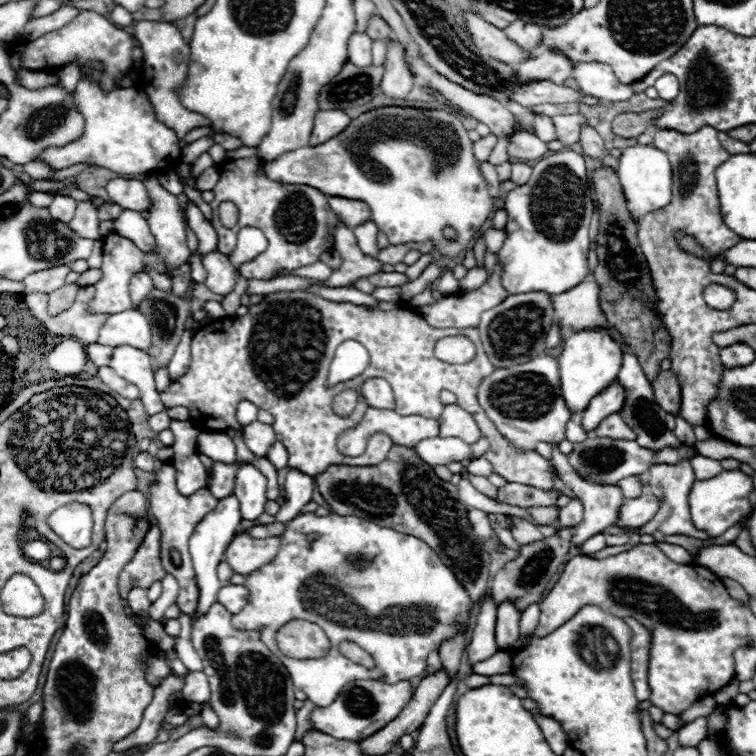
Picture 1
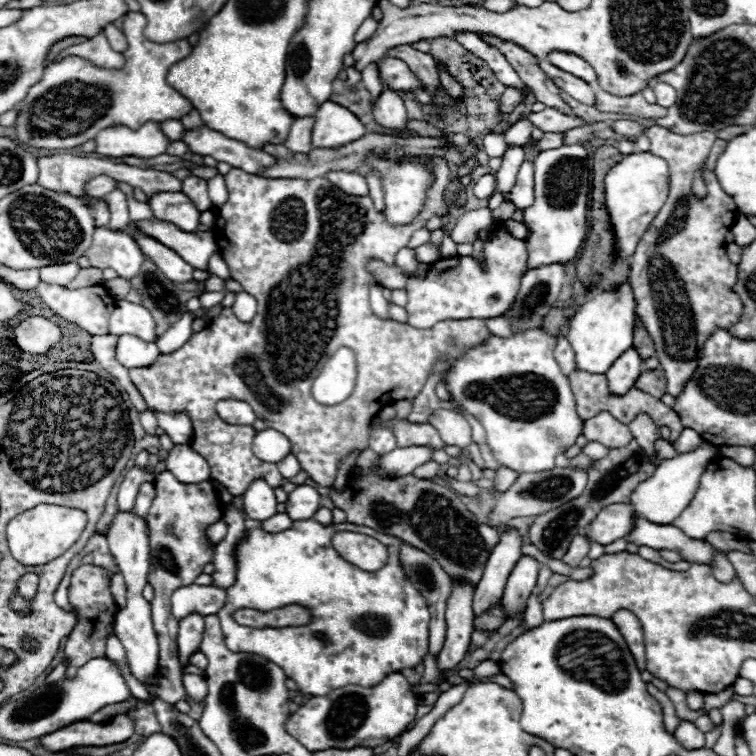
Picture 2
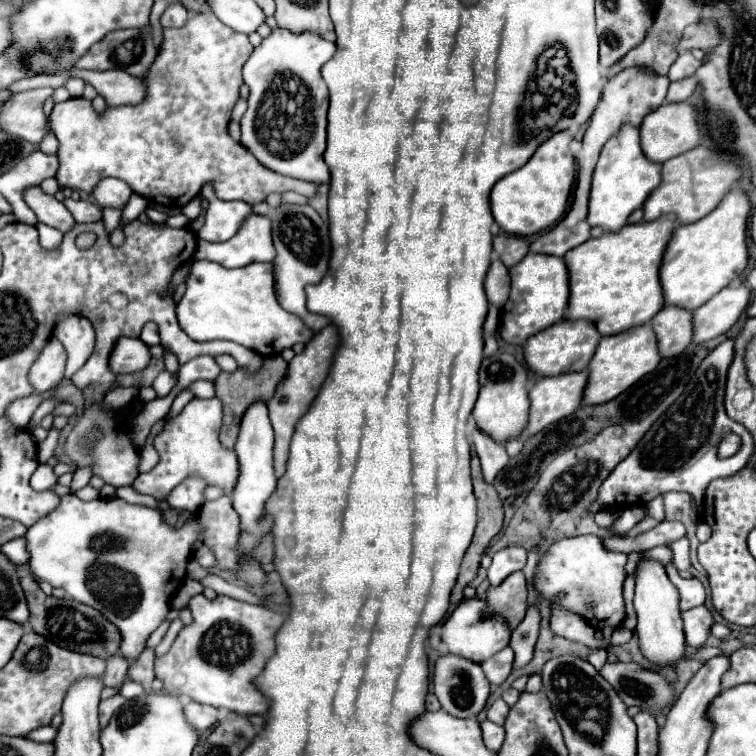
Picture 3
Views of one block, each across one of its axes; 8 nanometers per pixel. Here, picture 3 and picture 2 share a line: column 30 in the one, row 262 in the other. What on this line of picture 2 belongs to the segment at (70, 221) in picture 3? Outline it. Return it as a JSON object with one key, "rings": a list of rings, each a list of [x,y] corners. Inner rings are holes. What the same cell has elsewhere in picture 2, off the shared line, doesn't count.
{"rings":[[[140,220],[134,224],[140,232],[156,238],[158,242],[168,246],[176,254],[180,254],[190,266],[198,270],[208,270],[210,256],[218,252],[218,244],[212,232],[182,232],[174,224],[160,222],[160,220],[154,222]]]}

